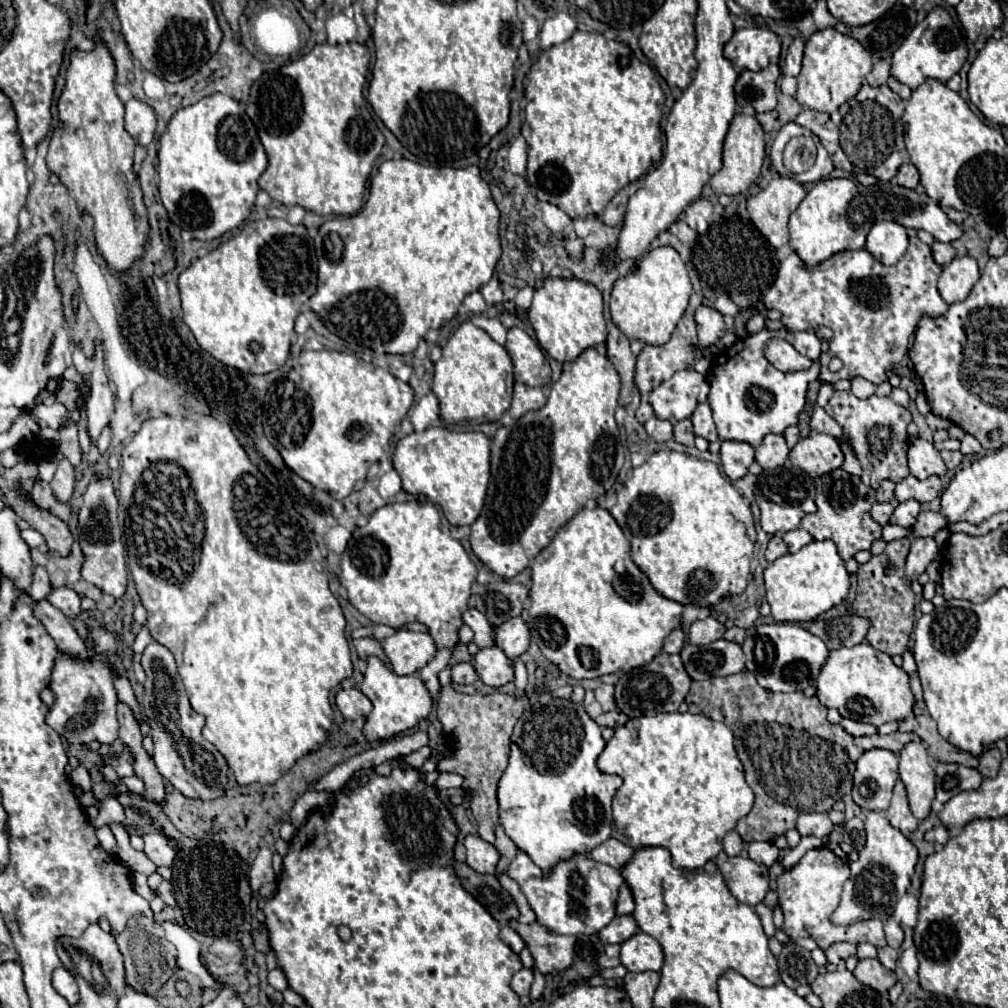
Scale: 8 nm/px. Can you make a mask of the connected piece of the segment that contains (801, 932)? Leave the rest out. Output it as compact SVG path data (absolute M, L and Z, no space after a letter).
M821 847L807 851L789 871L781 873L777 877L777 893L779 893L779 907L785 915L783 931L791 939L803 939L811 937L817 941L821 949L827 949L833 943L847 941L847 943L863 943L869 941L875 947L885 947L885 933L883 925L877 919L871 921L859 921L855 925L839 927L829 921L831 913L839 905L839 897L843 891L843 883L849 879L849 865L841 857L837 857L833 851Z

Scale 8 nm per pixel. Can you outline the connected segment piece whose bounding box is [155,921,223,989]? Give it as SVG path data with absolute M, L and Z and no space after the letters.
M155 921L155 923L165 929L167 939L177 947L177 951L179 951L179 965L185 971L193 973L201 981L201 985L207 987L207 989L223 989L223 985L217 983L209 975L209 971L203 967L203 963L199 961L199 943L185 929L175 927L173 923L159 923L159 921Z

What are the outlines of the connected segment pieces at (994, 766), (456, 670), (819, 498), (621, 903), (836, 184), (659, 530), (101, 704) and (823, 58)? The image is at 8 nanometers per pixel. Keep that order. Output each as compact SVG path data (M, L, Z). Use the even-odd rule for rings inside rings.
M987 749L981 753L979 757L979 767L977 771L983 775L983 777L995 777L997 771L999 771L999 765L1001 765L1001 753L997 749Z
M457 663L451 669L451 679L457 685L471 685L471 683L477 681L477 673L475 673L475 669L473 669L471 663Z
M835 469L823 477L815 479L815 505L817 511L801 519L801 527L813 535L813 539L833 539L839 555L843 559L853 557L857 551L869 549L875 539L881 537L881 525L871 519L871 505L875 503L875 489L865 485L861 477L847 473L845 469Z
M627 885L619 887L619 897L617 897L617 915L629 915L633 911L635 903L633 903L633 895L629 891Z
M841 177L817 181L801 205L791 213L791 247L809 267L813 267L839 251L863 249L867 233L877 221L895 221L907 229L925 229L935 237L935 241L941 243L951 243L963 233L961 225L953 223L925 193L917 193L915 189L905 189L885 181L863 187L861 183Z
M669 449L657 451L643 465L633 469L631 479L625 481L623 489L617 493L611 515L631 541L631 559L663 597L681 605L709 607L725 597L741 595L745 591L749 561L757 541L755 521L743 495L721 475L715 463Z
M89 617L85 623L89 631L85 643L91 647L95 655L79 659L77 655L59 651L53 663L51 683L49 683L49 689L55 695L55 703L49 707L47 725L55 733L65 737L67 743L85 745L91 741L99 741L111 745L115 741L115 733L119 733L117 691L113 685L113 669L109 667L111 657L117 653L117 639L97 617Z
M833 27L817 31L805 43L803 67L797 75L797 93L795 99L809 109L815 111L837 111L847 99L855 97L863 79L871 71L871 55L863 49L863 45Z

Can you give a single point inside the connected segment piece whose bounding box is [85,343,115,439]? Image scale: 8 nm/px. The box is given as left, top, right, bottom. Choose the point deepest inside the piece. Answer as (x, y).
(99, 406)

